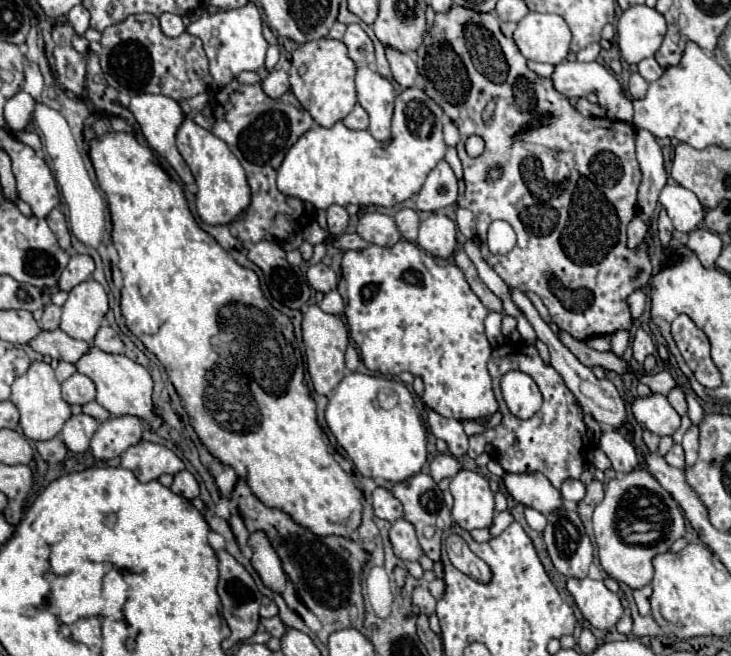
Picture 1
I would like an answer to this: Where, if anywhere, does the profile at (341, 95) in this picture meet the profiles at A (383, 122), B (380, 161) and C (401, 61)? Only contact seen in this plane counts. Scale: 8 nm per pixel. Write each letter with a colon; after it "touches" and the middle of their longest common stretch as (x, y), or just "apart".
A: touches (355, 85)
B: touches (329, 126)
C: apart

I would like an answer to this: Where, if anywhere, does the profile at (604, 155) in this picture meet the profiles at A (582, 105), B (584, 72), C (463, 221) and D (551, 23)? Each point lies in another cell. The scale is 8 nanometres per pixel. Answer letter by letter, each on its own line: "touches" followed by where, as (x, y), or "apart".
A: touches (588, 116)
B: touches (559, 91)
C: touches (475, 221)
D: touches (518, 49)

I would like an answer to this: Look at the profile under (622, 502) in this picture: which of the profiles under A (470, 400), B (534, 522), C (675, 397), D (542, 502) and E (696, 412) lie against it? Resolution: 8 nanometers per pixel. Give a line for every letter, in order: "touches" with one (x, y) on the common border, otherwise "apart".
A: apart
B: apart
C: apart
D: apart
E: apart

